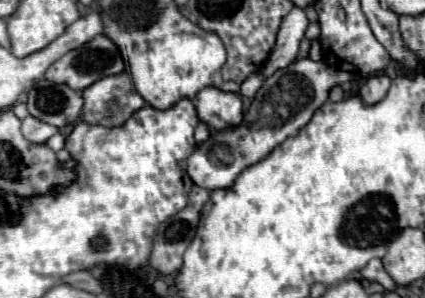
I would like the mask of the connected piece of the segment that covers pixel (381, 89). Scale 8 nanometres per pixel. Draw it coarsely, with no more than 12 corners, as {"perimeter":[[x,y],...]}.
{"perimeter":[[385,73],[367,77],[359,95],[373,105],[385,97],[389,79]]}

